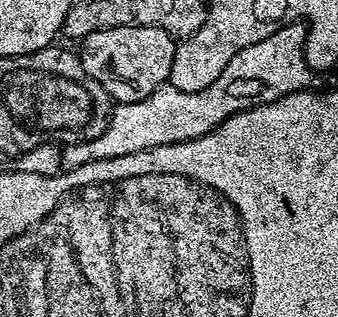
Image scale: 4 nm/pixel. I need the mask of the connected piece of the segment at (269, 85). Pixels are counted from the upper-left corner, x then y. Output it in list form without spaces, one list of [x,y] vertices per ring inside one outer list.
[[[301,20],[282,24],[274,34],[267,36],[267,40],[259,40],[259,44],[251,44],[235,52],[235,56],[227,60],[227,68],[223,68],[219,80],[203,88],[203,92],[179,92],[179,88],[166,84],[143,100],[116,103],[101,134],[84,142],[66,145],[60,151],[62,171],[74,170],[95,160],[111,160],[115,156],[143,152],[163,144],[195,140],[241,110],[250,110],[263,102],[274,102],[288,94],[310,89],[314,85],[315,74],[305,63],[306,29],[306,23]]]

